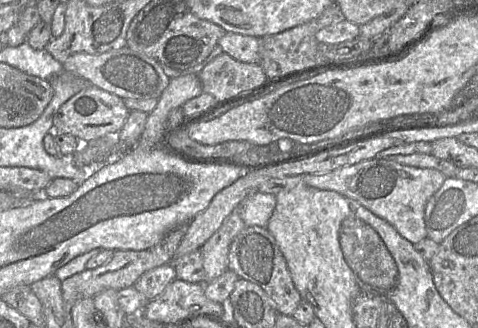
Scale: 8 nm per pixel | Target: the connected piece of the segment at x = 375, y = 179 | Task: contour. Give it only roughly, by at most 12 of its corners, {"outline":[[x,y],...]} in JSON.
{"outline":[[373,158],[328,173],[271,178],[335,191],[414,245],[445,179],[434,168]]}

